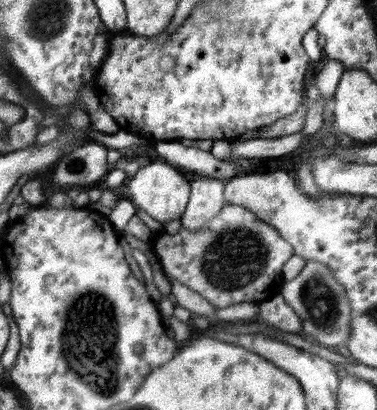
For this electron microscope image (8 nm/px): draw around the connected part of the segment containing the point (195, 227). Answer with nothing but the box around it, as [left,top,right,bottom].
[181,178,226,232]

